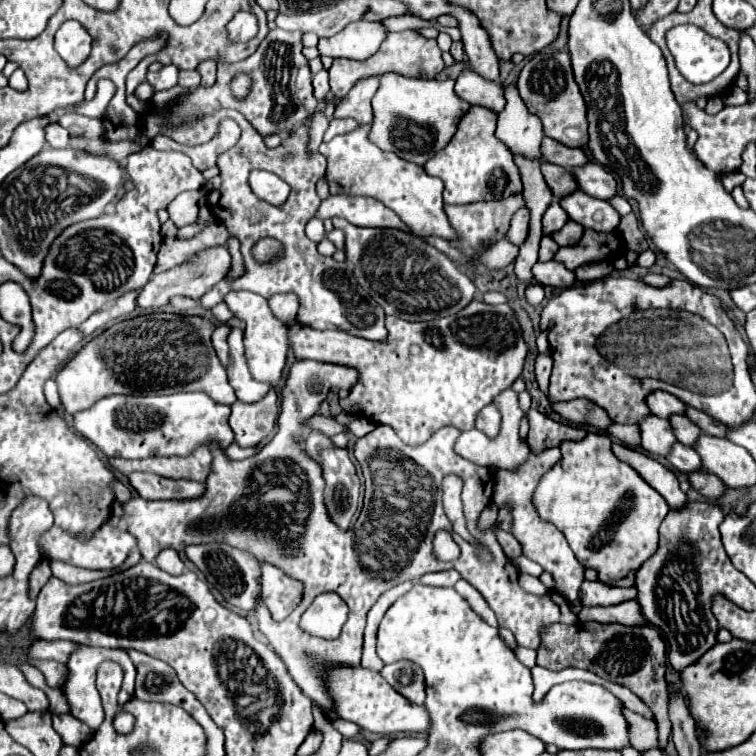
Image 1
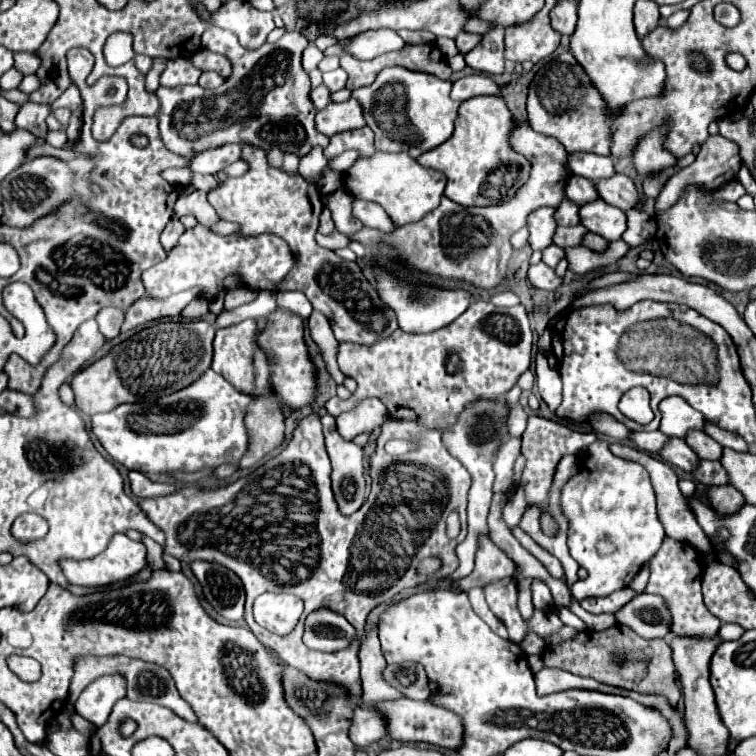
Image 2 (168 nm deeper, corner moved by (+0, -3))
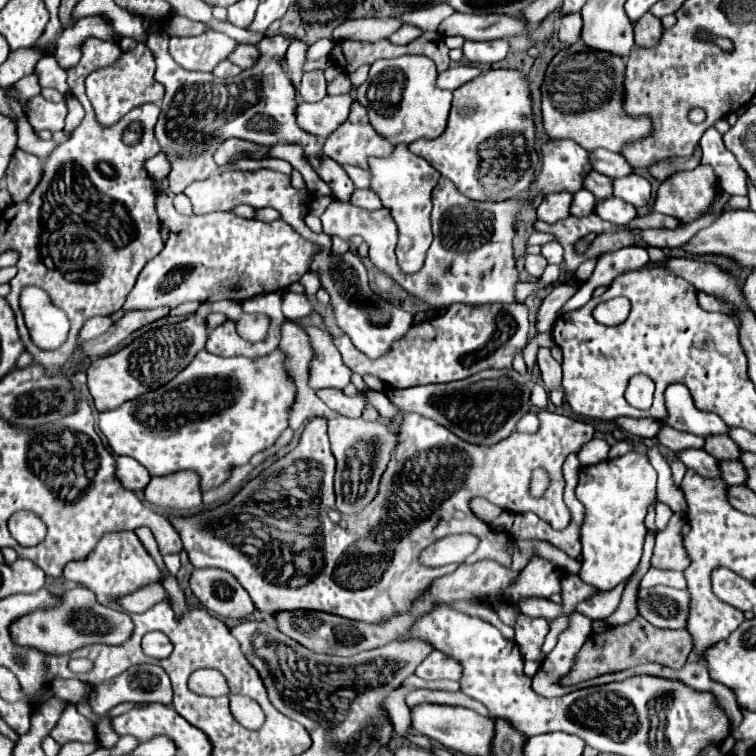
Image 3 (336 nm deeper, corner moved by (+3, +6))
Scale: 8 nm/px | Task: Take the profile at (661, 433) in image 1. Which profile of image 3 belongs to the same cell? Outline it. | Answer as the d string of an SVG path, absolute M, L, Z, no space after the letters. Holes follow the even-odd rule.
M680 450L676 452L676 458L690 470L694 470L696 474L704 476L704 478L718 478L720 474L716 472L716 464L718 460L712 458L710 454L706 454L704 450Z

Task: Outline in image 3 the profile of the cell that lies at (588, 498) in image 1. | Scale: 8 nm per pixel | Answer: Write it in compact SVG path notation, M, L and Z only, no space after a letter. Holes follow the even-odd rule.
M636 452L584 466L580 470L576 498L584 506L584 520L580 526L582 568L578 576L598 590L610 590L626 582L640 564L644 538L648 534L644 518L656 500L656 470L646 456Z

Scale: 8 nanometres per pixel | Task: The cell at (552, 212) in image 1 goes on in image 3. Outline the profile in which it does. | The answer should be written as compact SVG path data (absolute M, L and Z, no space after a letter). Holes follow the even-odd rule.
M578 190L578 192L574 192L572 204L570 204L570 214L588 216L588 214L592 214L594 206L596 206L596 198L588 190Z

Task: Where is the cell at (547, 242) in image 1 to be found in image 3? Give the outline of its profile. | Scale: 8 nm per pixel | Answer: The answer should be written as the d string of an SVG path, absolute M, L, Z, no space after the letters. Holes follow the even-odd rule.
M556 240L544 244L544 246L542 246L542 254L544 254L544 258L546 258L550 264L562 264L562 254L564 254L564 250L562 250L562 246L560 246Z

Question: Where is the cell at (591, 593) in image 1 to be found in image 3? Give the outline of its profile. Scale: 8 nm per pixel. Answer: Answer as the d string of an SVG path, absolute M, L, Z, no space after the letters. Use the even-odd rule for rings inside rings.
M622 582L622 584L618 584L618 586L612 588L612 590L596 592L596 594L590 596L588 600L580 602L580 604L576 606L576 612L588 616L590 620L604 620L606 616L610 616L610 614L616 610L616 606L618 606L618 602L620 602L620 596L622 596L622 592L624 592L624 586L626 586L626 584Z

